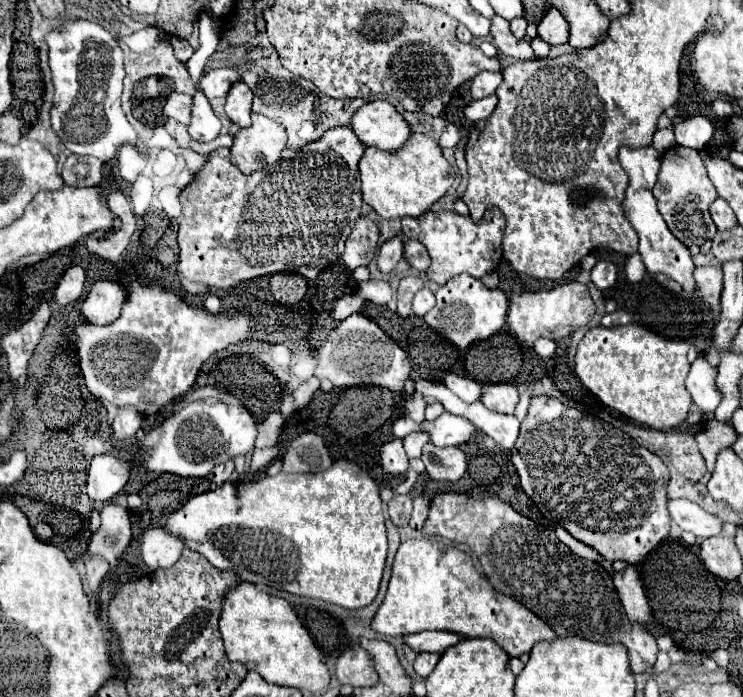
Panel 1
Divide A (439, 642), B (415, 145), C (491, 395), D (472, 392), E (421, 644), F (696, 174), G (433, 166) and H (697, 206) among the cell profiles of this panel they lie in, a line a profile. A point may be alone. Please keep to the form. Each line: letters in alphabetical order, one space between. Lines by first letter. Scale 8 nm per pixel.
A E
B G
C
D
F H

